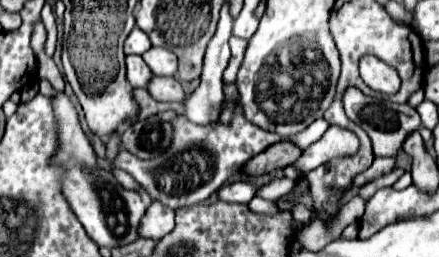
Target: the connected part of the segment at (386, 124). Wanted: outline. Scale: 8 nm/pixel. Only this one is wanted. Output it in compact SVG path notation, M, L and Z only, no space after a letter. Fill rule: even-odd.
M348 88L344 92L344 110L346 110L346 116L348 118L362 118L362 128L366 130L366 134L370 136L372 140L372 146L374 146L374 154L376 156L384 156L384 158L394 158L398 156L404 140L420 130L422 122L420 122L420 116L414 108L410 108L408 104L394 104L390 100L380 100L380 98L372 98L372 96L366 96L362 94L358 88Z

